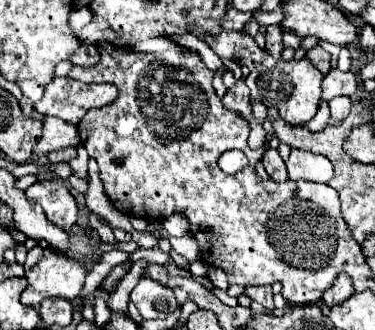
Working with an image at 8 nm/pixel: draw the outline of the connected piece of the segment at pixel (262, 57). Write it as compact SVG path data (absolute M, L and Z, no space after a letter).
M221 30L217 40L205 38L205 34L201 36L201 32L197 34L197 38L205 40L221 60L239 58L239 62L245 64L251 70L249 76L245 78L245 82L251 90L251 98L261 100L265 106L275 106L279 110L279 116L285 122L289 122L289 124L307 124L317 114L317 106L319 106L319 100L321 100L323 74L307 58L289 60L289 62L275 60L269 52L265 52L263 48L259 48L253 42L253 36L233 32L233 30Z

